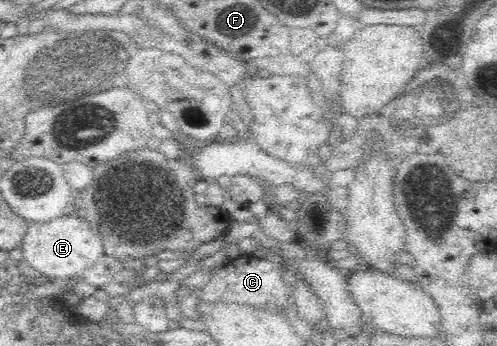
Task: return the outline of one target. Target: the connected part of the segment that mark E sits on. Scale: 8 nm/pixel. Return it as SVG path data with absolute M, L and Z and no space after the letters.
M59 217L51 223L31 223L29 231L25 235L22 244L22 259L24 259L29 267L28 269L37 269L39 273L51 277L53 282L65 284L73 278L80 278L85 270L95 265L103 257L104 241L99 237L99 233L95 233L87 221L79 219L79 217Z

